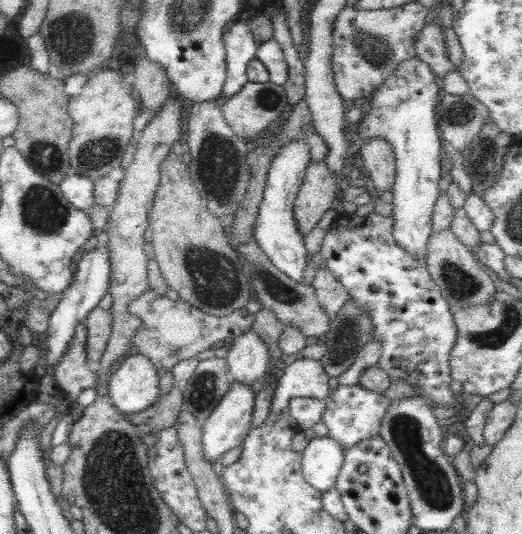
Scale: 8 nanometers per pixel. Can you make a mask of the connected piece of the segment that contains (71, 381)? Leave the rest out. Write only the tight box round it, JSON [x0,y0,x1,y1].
[54,323,98,402]

